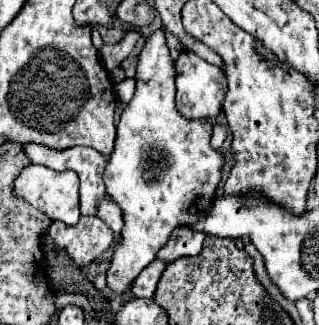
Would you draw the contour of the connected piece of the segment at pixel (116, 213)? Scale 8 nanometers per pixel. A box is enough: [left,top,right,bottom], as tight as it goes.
[98,200,124,234]

